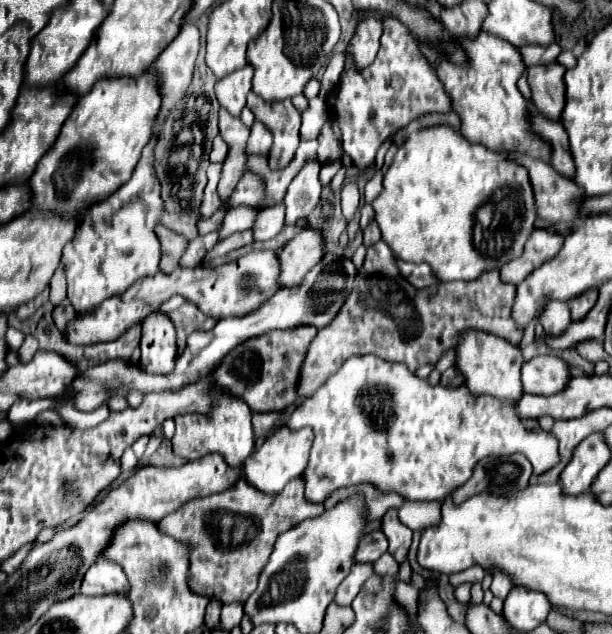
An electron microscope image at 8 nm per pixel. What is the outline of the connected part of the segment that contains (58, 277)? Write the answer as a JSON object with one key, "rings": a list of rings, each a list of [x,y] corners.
{"rings":[[[64,266],[58,268],[58,272],[50,280],[50,300],[52,304],[60,304],[66,300],[66,276],[64,276]]]}

